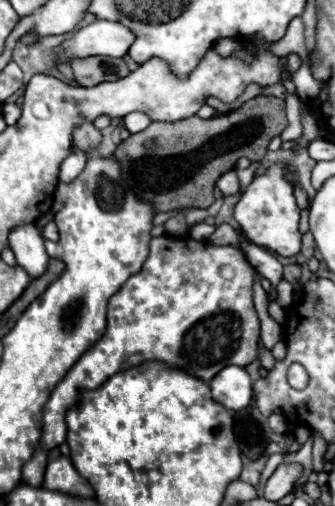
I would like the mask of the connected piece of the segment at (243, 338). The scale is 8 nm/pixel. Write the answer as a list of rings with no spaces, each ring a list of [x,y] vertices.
[[[190,236],[152,238],[150,256],[144,262],[142,270],[130,276],[108,302],[108,326],[104,336],[92,348],[88,348],[88,352],[74,364],[74,368],[56,386],[50,400],[46,402],[42,448],[34,452],[28,464],[24,464],[22,482],[30,486],[42,486],[46,452],[64,442],[64,414],[72,404],[76,404],[80,388],[98,388],[100,384],[104,384],[104,380],[108,380],[108,376],[136,366],[142,360],[160,360],[170,366],[184,368],[188,374],[206,382],[210,382],[212,376],[216,376],[216,372],[220,372],[228,364],[248,366],[250,362],[254,362],[260,344],[260,320],[252,302],[254,278],[256,270],[234,246],[214,246],[206,240],[194,240]]]

